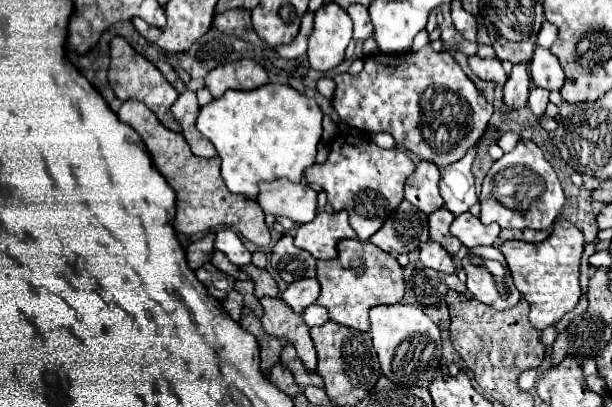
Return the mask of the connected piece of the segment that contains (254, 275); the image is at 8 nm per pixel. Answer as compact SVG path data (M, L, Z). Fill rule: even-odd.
M254 264L242 266L242 270L246 274L250 274L250 278L254 280L254 284L256 284L256 298L262 298L262 296L278 296L278 284L276 284L276 280L266 270L256 268Z

